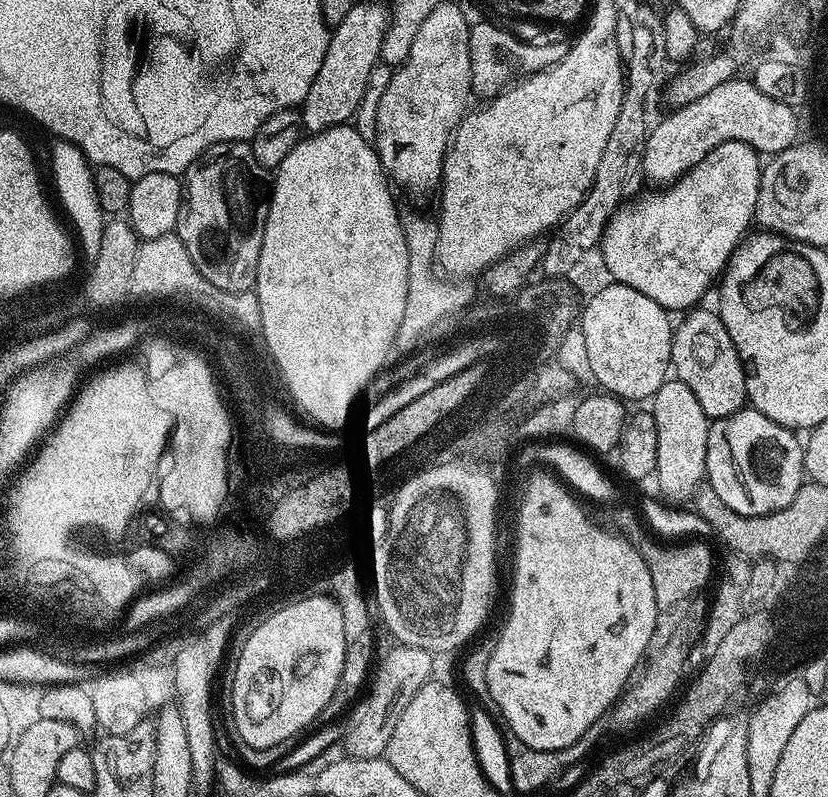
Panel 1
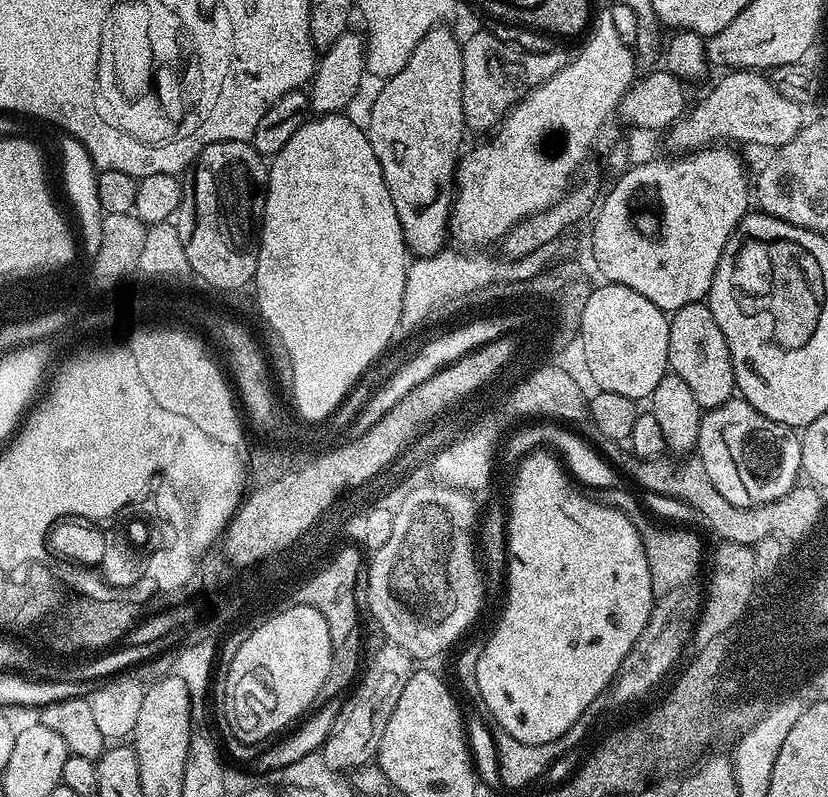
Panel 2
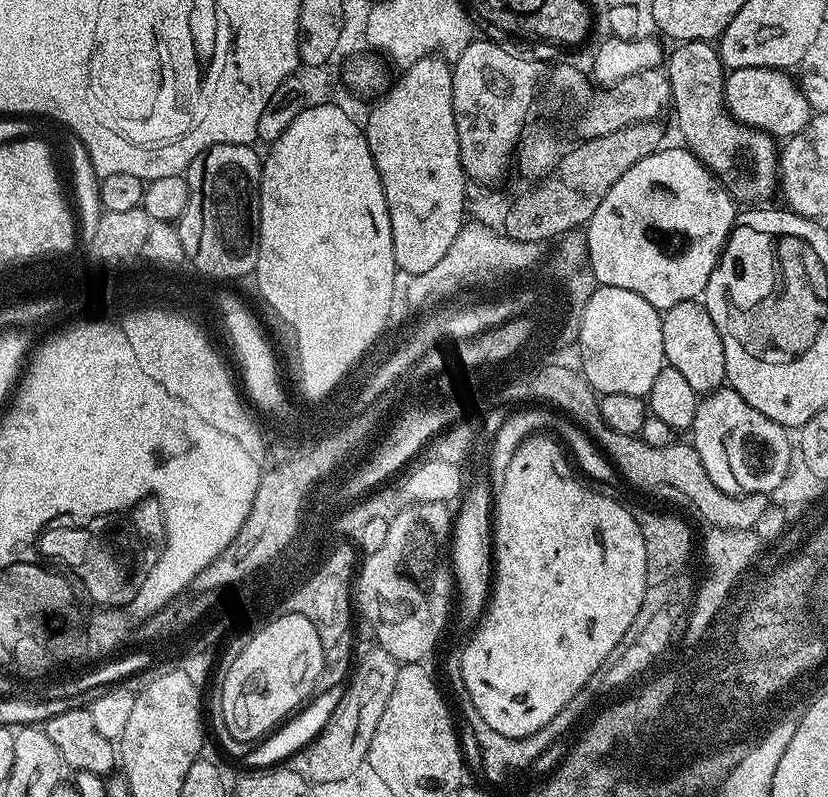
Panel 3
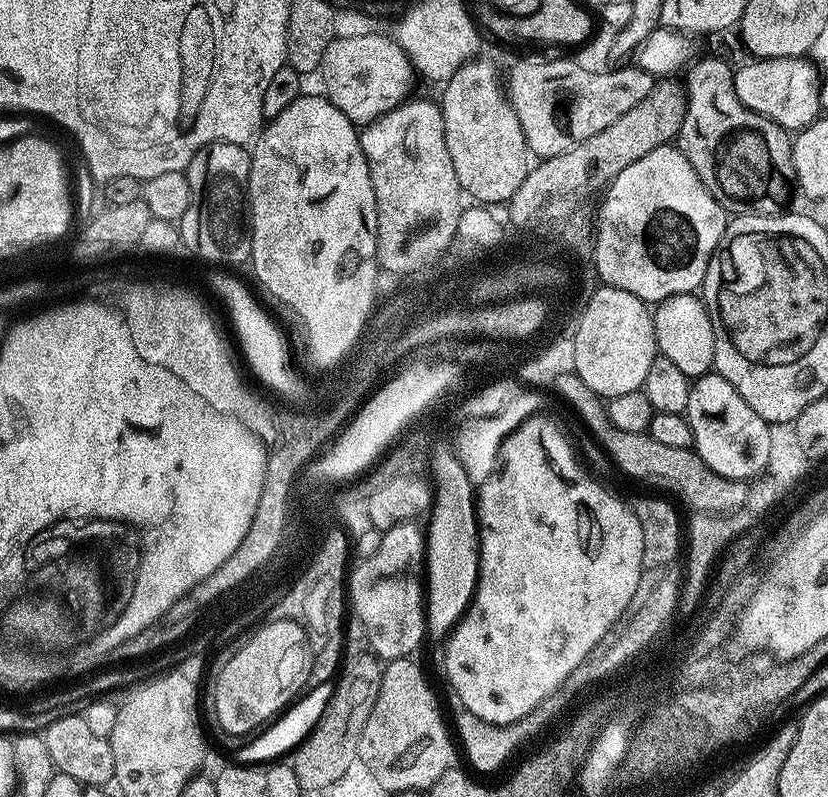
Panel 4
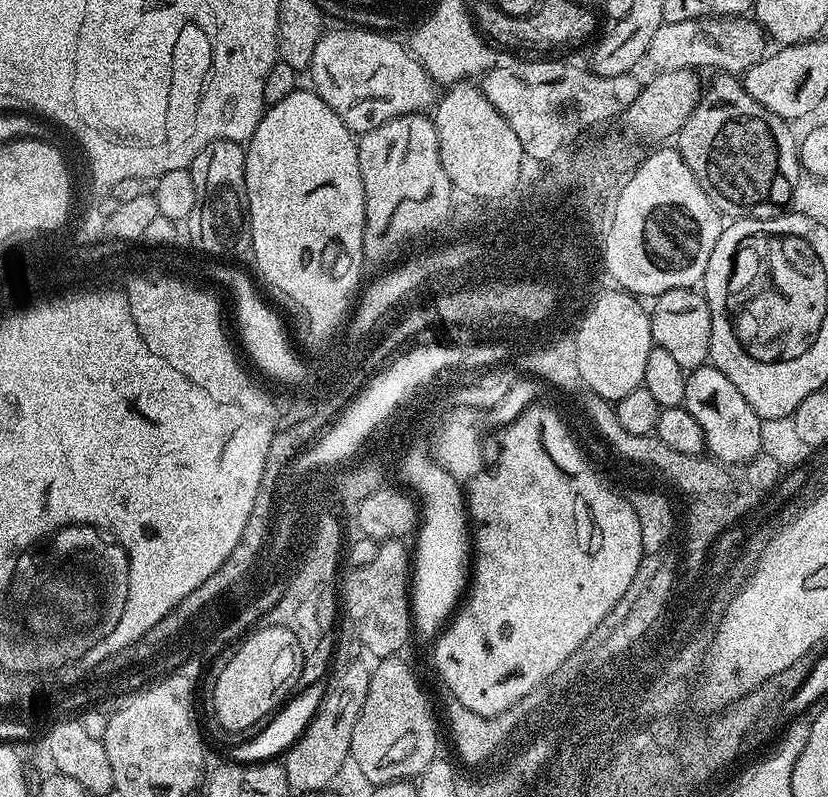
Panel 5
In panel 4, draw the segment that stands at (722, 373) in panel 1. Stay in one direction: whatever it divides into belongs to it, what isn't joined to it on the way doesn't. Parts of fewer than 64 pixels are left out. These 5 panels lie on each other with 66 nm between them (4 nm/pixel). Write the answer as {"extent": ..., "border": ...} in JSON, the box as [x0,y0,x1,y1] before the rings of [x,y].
{"extent":[652,292,714,378],"border":[[[683,292],[659,301],[652,312],[652,325],[657,353],[670,358],[670,362],[674,362],[674,366],[678,366],[682,374],[699,378],[713,371],[714,326],[707,303],[699,295]]]}

